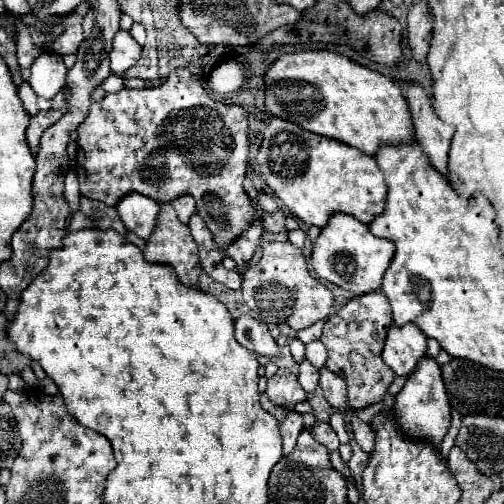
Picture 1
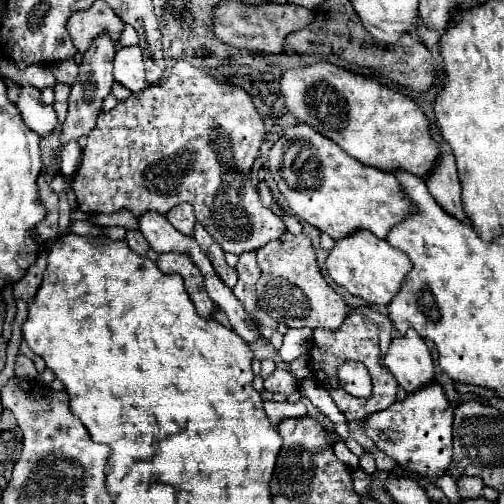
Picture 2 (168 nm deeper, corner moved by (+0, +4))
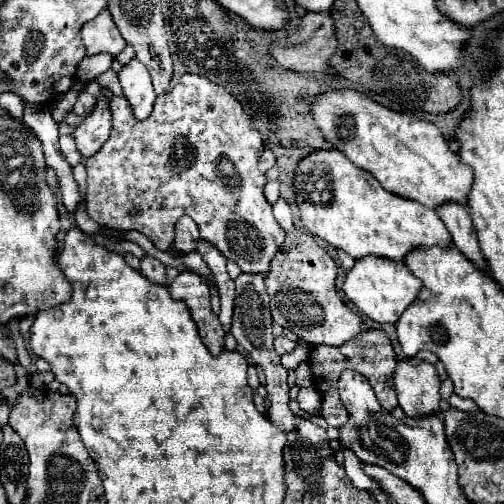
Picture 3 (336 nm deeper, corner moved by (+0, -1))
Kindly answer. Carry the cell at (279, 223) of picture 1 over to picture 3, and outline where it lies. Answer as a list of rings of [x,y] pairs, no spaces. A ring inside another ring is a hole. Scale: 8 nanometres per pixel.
[[[182,75],[172,91],[156,97],[154,109],[152,109],[150,117],[144,121],[134,117],[132,107],[126,97],[110,97],[110,109],[112,109],[112,133],[110,133],[108,141],[102,145],[100,151],[96,151],[92,157],[84,159],[84,165],[88,171],[88,193],[86,193],[88,217],[100,225],[106,225],[112,229],[136,229],[136,231],[144,233],[160,251],[168,251],[174,241],[174,223],[186,213],[196,221],[196,225],[200,229],[200,237],[208,243],[212,243],[226,259],[238,263],[238,267],[244,273],[266,273],[270,259],[276,255],[278,247],[284,243],[286,231],[276,223],[276,219],[272,215],[272,205],[266,201],[266,197],[262,193],[262,189],[266,185],[266,177],[264,177],[264,173],[258,171],[258,159],[264,151],[264,139],[262,139],[260,131],[254,127],[252,119],[246,115],[244,107],[238,103],[238,99],[234,99],[222,85],[216,85],[202,75]]]

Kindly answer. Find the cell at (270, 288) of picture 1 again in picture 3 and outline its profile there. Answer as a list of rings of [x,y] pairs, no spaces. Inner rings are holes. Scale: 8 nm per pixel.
[[[298,229],[288,233],[276,257],[270,261],[270,271],[264,275],[274,323],[292,329],[298,339],[312,345],[342,345],[356,337],[362,331],[362,319],[338,295],[334,287],[336,273],[338,265],[334,257],[312,235]]]

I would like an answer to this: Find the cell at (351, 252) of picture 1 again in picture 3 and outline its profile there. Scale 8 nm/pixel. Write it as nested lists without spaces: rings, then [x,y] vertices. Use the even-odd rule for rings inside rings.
[[[366,255],[346,271],[342,291],[350,303],[354,303],[364,315],[378,323],[396,323],[402,311],[418,297],[422,281],[404,265],[394,259],[382,259],[376,255]]]

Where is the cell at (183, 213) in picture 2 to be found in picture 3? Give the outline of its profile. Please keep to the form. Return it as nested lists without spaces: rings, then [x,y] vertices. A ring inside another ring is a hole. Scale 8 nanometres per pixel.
[[[188,215],[180,217],[178,223],[176,223],[174,247],[178,251],[188,253],[188,251],[194,251],[196,249],[196,241],[198,241],[198,227],[196,227],[196,223]]]

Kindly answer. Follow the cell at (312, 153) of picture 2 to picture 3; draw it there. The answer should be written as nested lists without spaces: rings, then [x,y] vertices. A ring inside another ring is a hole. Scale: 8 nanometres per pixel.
[[[338,149],[310,151],[298,161],[296,169],[294,193],[304,231],[318,235],[354,259],[378,255],[402,261],[414,247],[446,247],[450,243],[450,233],[434,209],[388,193],[368,171],[350,163]]]

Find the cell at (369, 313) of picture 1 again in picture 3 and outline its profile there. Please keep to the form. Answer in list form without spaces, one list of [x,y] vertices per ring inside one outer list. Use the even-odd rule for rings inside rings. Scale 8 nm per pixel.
[[[366,329],[358,337],[350,339],[348,343],[342,343],[338,347],[314,345],[312,355],[310,355],[310,369],[312,369],[314,385],[322,393],[322,401],[324,401],[322,403],[322,417],[328,421],[328,425],[342,427],[350,419],[350,415],[346,413],[346,407],[340,401],[338,389],[336,389],[338,375],[344,369],[354,369],[354,371],[362,373],[370,381],[370,385],[374,387],[374,393],[376,393],[382,409],[384,411],[392,411],[398,405],[398,397],[396,397],[396,389],[394,389],[394,379],[392,379],[394,367],[396,367],[396,355],[392,351],[390,339],[386,337],[386,333],[382,329]]]

